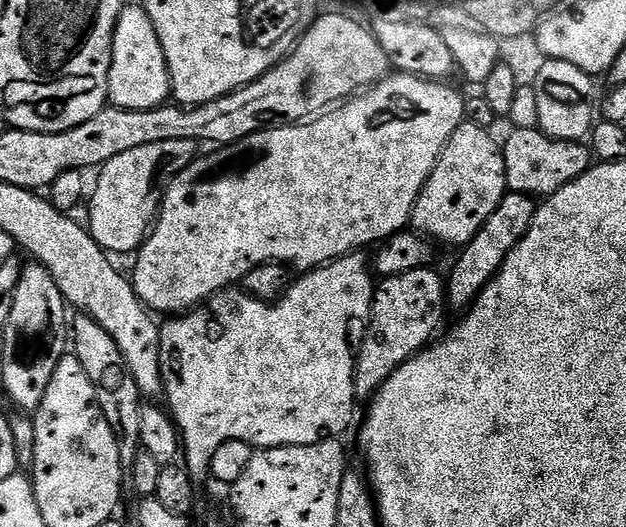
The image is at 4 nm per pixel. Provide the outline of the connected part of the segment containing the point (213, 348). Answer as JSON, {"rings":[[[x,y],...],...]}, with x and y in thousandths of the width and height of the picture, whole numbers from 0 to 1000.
{"rings":[[[565,478],[551,484],[550,490],[537,490],[532,497],[521,497],[518,505],[511,509],[495,510],[481,529],[470,533],[466,541],[457,548],[455,556],[439,573],[422,573],[412,565],[404,564],[403,558],[393,554],[385,546],[367,546],[364,550],[351,550],[350,556],[340,560],[332,573],[319,579],[312,588],[304,588],[288,600],[278,602],[275,607],[265,609],[257,619],[257,729],[260,734],[262,753],[270,753],[270,765],[267,765],[267,776],[276,789],[278,801],[283,805],[284,816],[289,820],[289,844],[292,848],[292,882],[302,890],[302,901],[313,918],[324,918],[324,913],[332,913],[335,905],[334,890],[337,888],[337,865],[343,865],[343,850],[350,850],[350,843],[363,843],[363,835],[388,835],[396,846],[406,850],[428,850],[433,846],[489,846],[490,843],[510,843],[516,835],[524,831],[545,831],[551,827],[551,822],[558,816],[558,806],[564,801],[564,769],[573,763],[570,746],[567,744],[567,698],[570,696],[570,674],[572,658],[575,658],[578,641],[583,639],[583,628],[589,622],[589,602],[596,598],[596,554],[599,548],[599,528],[593,518],[593,497],[583,491],[585,484],[577,478]]]}

